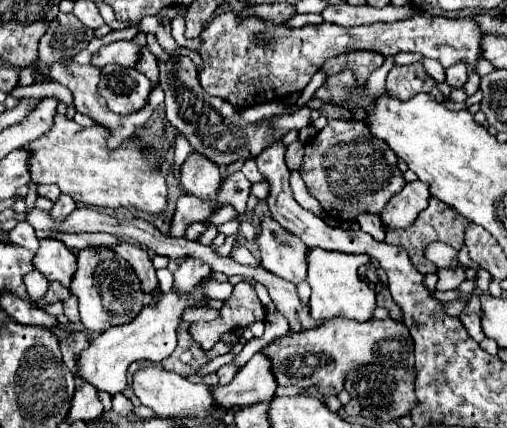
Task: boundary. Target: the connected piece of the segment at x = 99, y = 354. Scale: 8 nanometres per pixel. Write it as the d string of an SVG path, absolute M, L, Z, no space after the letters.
M197 285L191 295L183 297L173 291L165 293L157 307L145 307L131 325L111 327L107 333L101 333L95 337L87 349L77 357L79 373L77 377L89 385L93 385L97 391L107 391L111 395L123 393L125 385L125 371L133 361L151 361L161 363L177 345L177 325L181 323L181 313L185 307L197 307L199 301L205 299L201 285Z

